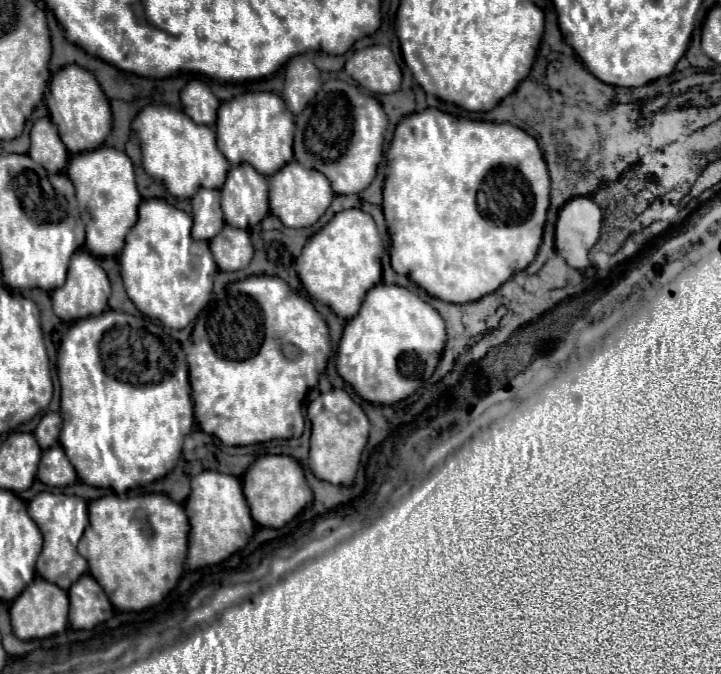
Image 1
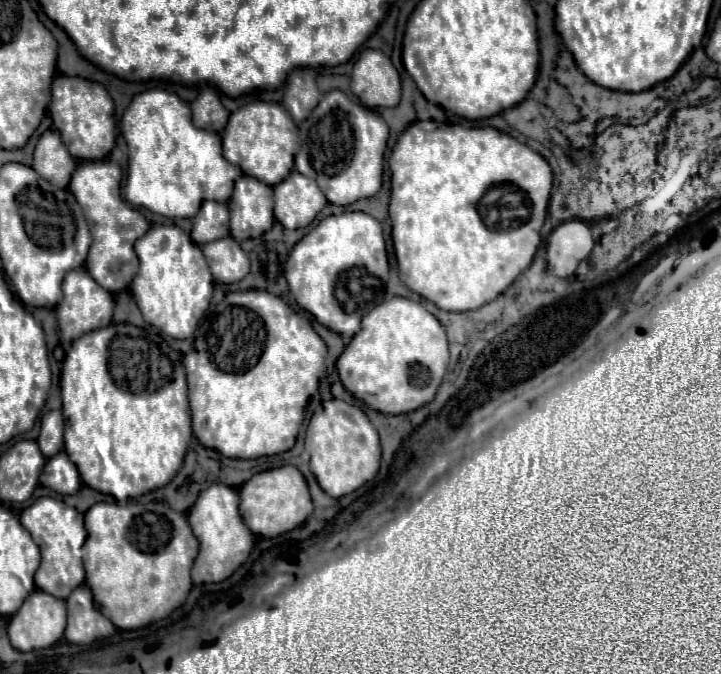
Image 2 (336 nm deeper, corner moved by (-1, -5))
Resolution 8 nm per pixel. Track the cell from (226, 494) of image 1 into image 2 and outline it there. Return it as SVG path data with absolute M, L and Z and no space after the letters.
M215 483L209 489L201 491L195 505L187 513L187 519L195 537L199 539L199 555L193 565L191 577L193 583L221 583L229 579L239 565L243 565L249 559L249 553L253 549L253 533L245 527L239 515L239 495L235 489Z

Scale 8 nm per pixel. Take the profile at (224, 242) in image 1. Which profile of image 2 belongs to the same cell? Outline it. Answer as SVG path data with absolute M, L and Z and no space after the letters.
M233 237L211 241L201 249L217 283L237 283L249 273L249 257Z

